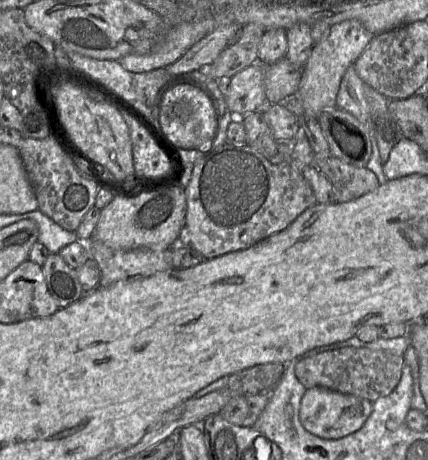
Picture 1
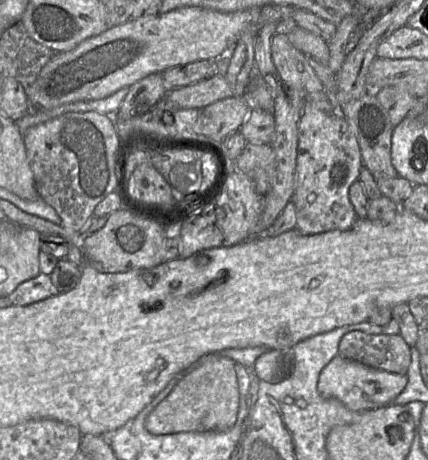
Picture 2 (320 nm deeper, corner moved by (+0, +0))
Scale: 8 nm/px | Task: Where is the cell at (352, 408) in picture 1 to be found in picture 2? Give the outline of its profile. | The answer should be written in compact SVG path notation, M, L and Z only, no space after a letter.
M335 356L320 372L317 390L324 398L341 401L350 411L363 412L393 403L407 385L407 375L391 373Z

